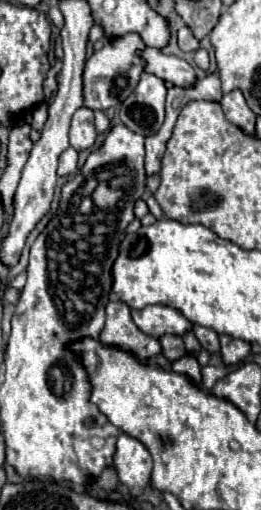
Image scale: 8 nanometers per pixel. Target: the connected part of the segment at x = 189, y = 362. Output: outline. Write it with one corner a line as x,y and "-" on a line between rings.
185,354
185,356
181,356
179,360
175,360
175,362
173,362
173,370
179,372
179,374
191,376
193,382
195,382
197,386
201,386
201,372
199,372
201,366
199,366
199,362
197,362
197,358
195,358
193,354

